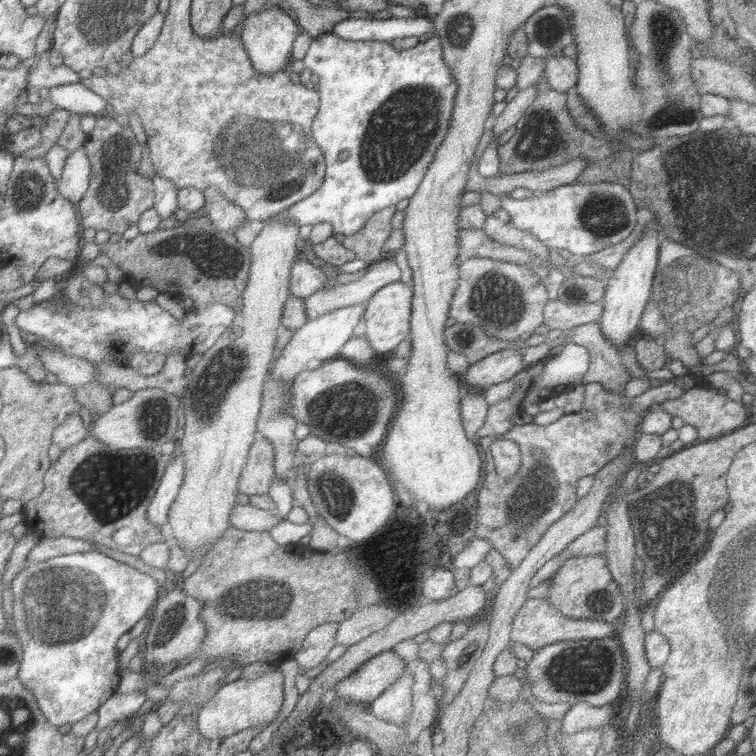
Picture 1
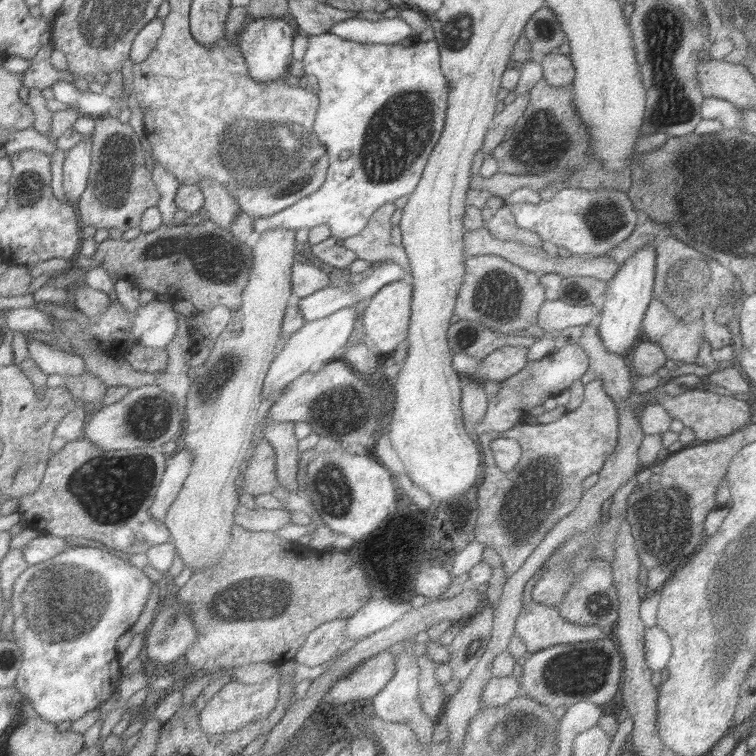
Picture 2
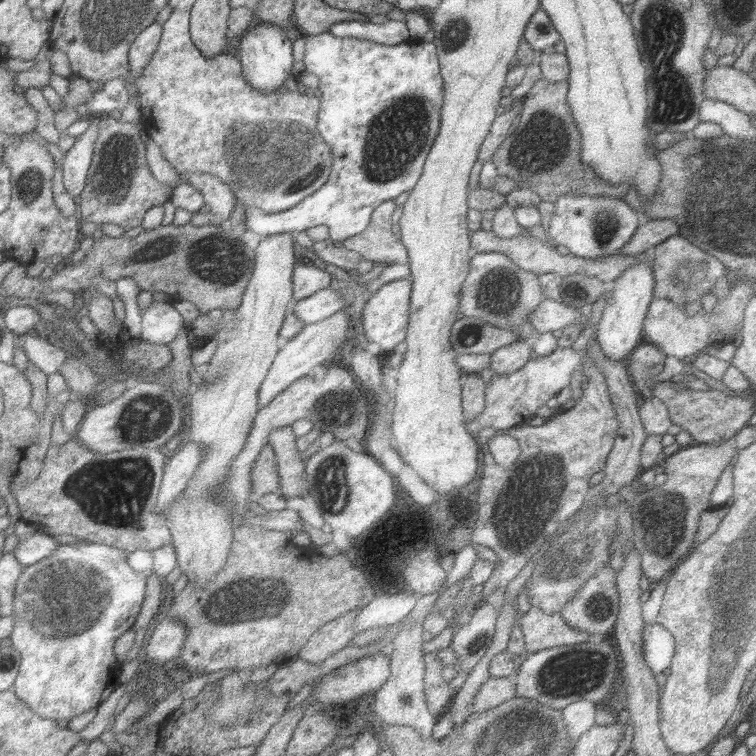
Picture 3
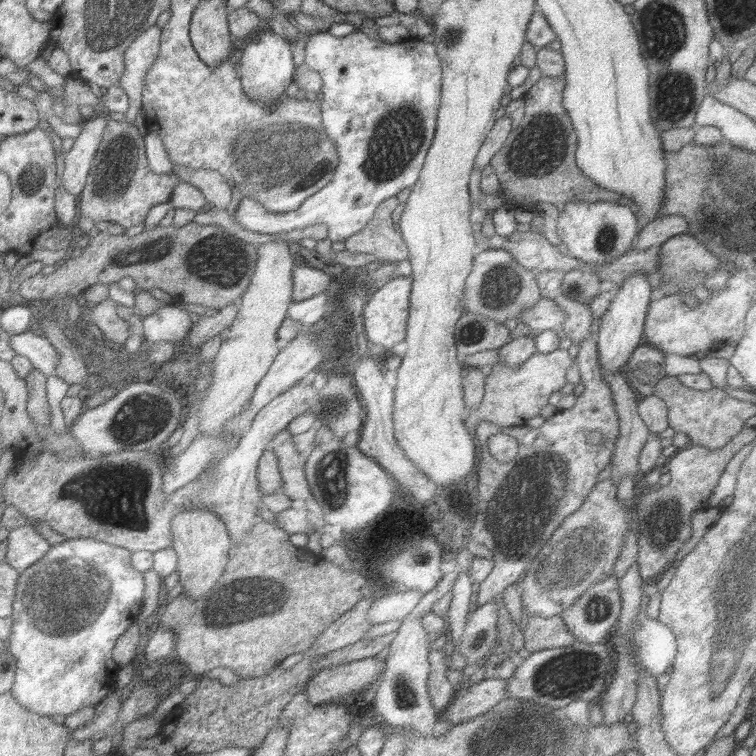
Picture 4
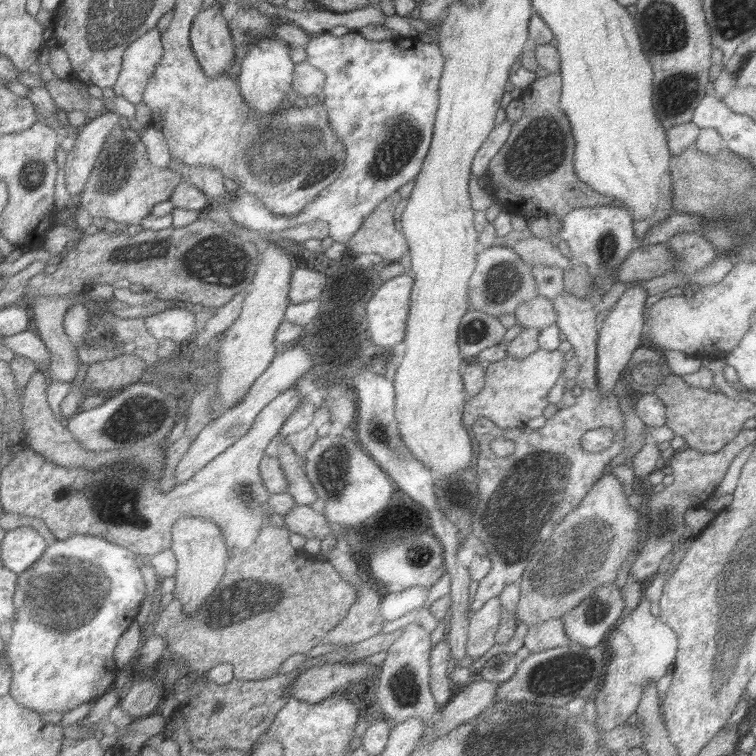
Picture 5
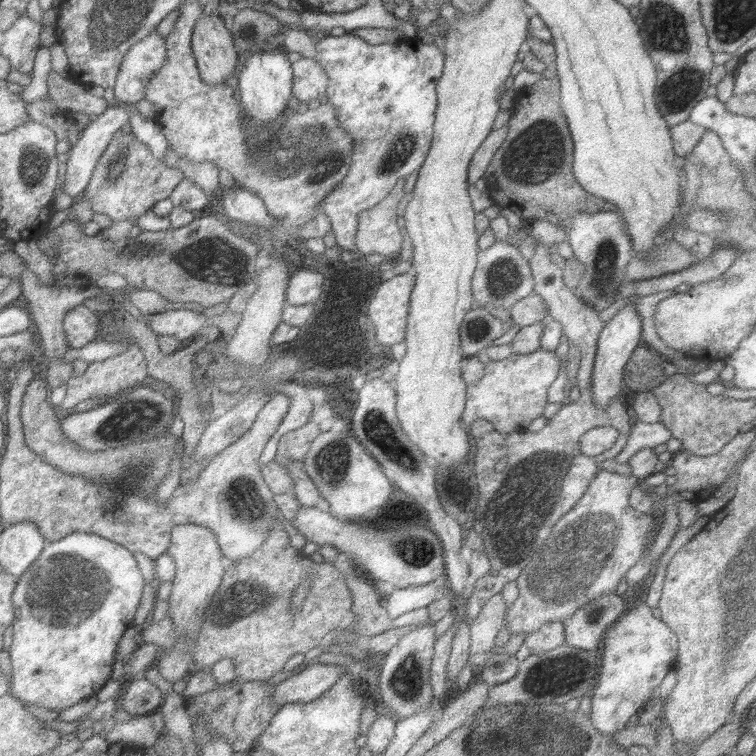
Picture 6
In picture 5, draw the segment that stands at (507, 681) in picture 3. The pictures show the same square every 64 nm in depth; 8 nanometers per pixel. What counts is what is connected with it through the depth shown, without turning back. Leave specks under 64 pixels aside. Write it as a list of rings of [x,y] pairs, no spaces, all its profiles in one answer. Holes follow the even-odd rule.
[[[473,680],[469,686],[459,688],[453,702],[439,712],[435,724],[435,738],[441,738],[467,722],[475,722],[483,712],[487,714],[489,706],[497,700],[497,690],[501,682]]]

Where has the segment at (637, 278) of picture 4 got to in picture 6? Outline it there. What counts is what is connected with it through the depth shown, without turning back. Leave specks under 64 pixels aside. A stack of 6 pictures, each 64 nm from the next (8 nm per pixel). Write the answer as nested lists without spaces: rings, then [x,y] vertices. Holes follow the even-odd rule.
[[[629,296],[627,300],[623,300],[621,310],[607,324],[603,324],[603,330],[599,334],[597,354],[595,354],[593,374],[591,374],[591,390],[593,390],[593,402],[601,408],[607,408],[615,398],[623,398],[625,392],[623,370],[631,360],[633,350],[643,346],[643,324],[641,318],[637,316],[637,306],[635,306],[639,298],[641,296]]]

